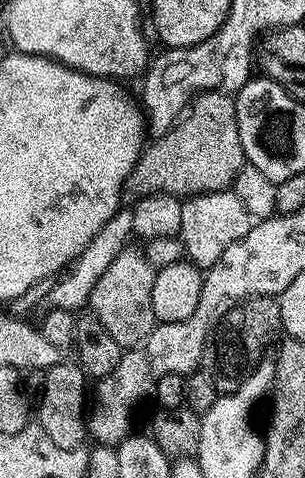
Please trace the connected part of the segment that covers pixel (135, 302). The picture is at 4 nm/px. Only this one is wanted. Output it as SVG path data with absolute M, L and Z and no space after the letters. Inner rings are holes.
M126 247L110 264L98 279L90 299L91 313L99 318L101 324L123 348L131 347L141 337L145 329L144 322L153 321L153 288L157 269L149 264L143 249L133 248Z

